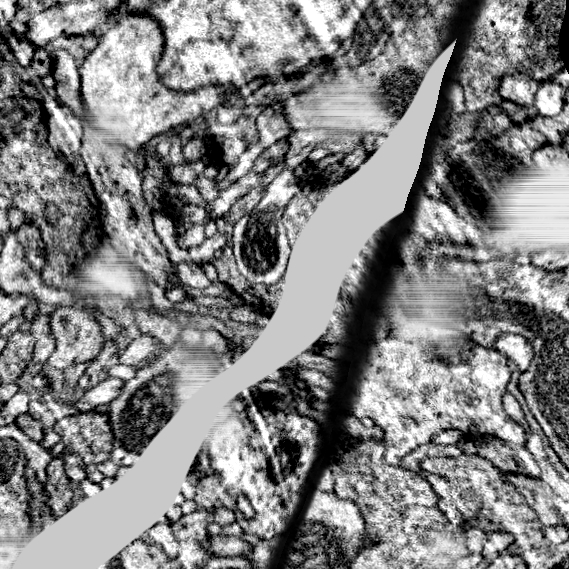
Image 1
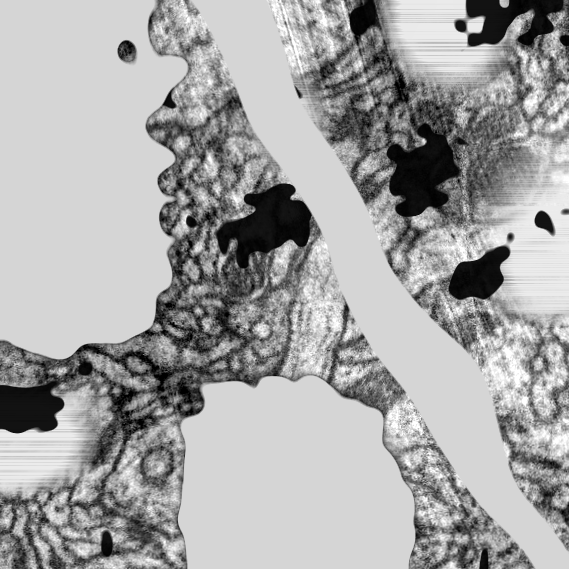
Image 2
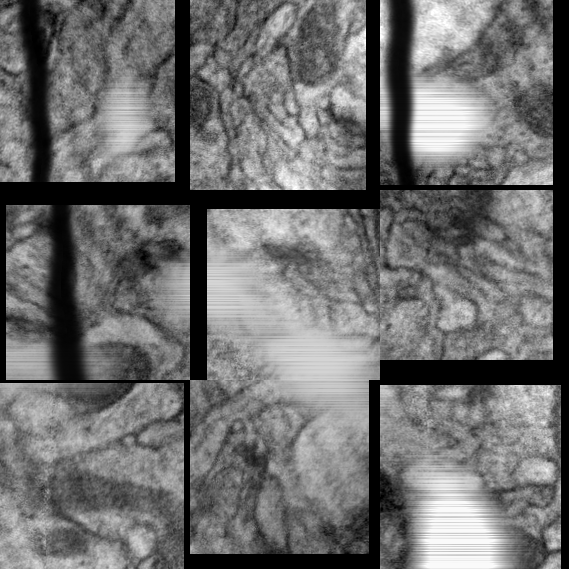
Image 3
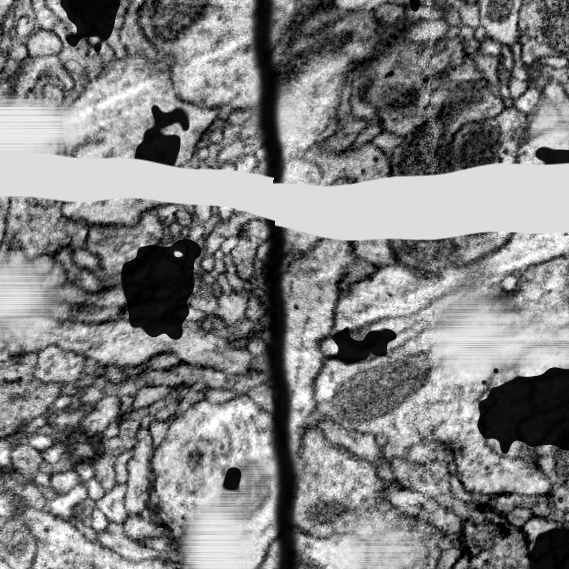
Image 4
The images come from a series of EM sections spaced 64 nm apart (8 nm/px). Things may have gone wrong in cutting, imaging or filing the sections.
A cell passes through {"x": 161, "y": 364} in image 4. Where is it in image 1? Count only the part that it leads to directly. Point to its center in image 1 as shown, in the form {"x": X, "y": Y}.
{"x": 164, "y": 329}

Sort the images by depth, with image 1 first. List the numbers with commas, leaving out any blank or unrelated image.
1, 3, 2, 4

